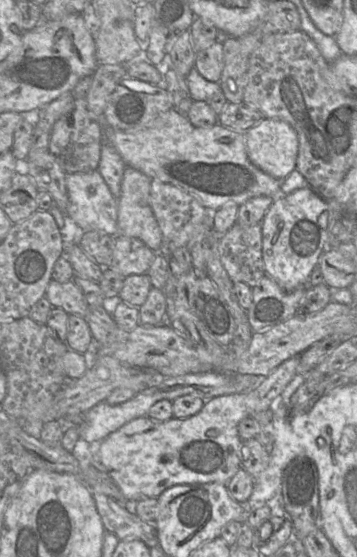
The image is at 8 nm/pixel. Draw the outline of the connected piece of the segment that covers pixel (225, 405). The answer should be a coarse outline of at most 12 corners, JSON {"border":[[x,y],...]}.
{"border":[[299,356],[248,393],[198,413],[135,418],[99,460],[124,499],[226,485],[242,468],[238,424],[291,389]]}

